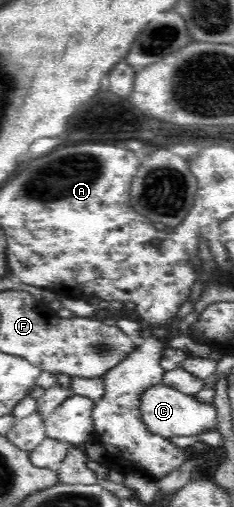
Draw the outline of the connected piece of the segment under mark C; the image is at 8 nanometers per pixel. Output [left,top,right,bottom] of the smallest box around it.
[139,383,218,438]

